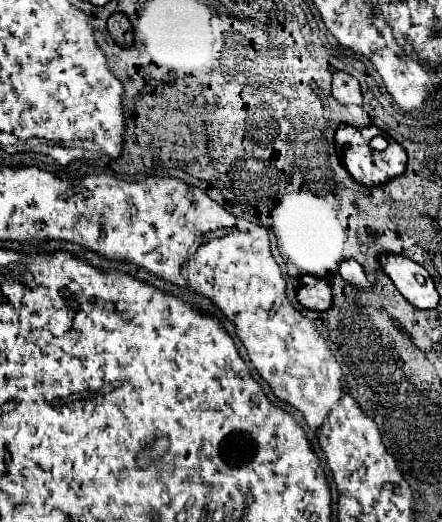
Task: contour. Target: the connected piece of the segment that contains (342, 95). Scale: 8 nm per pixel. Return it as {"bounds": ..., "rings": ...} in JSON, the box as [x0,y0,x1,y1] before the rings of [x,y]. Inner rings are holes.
{"bounds":[331,72,363,106],"rings":[[[335,72],[333,74],[333,90],[331,90],[331,94],[343,106],[347,106],[347,104],[361,106],[363,104],[359,82],[353,76],[345,74],[345,72]]]}

